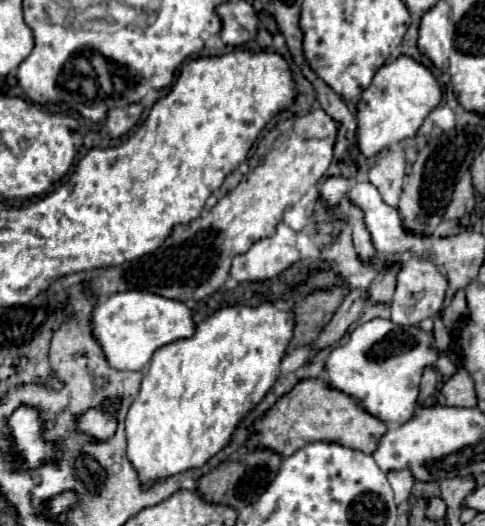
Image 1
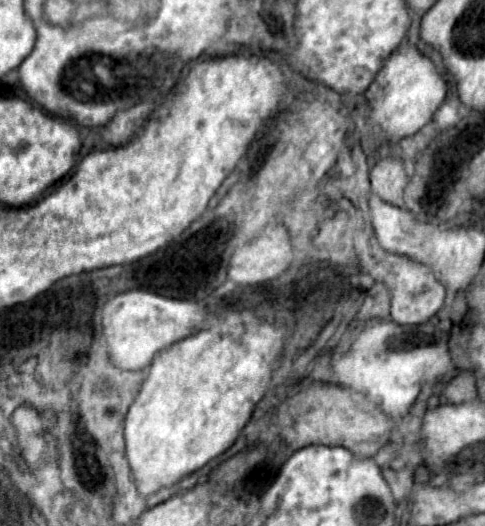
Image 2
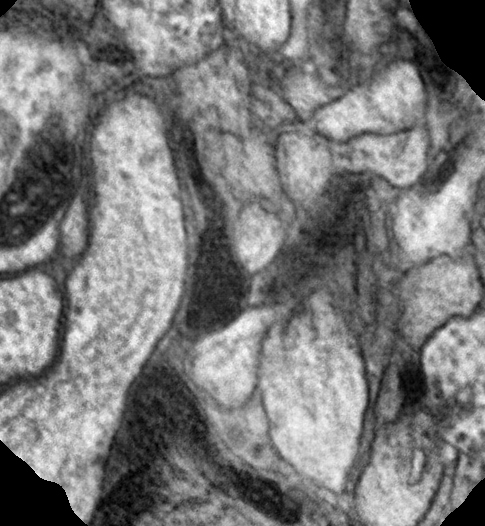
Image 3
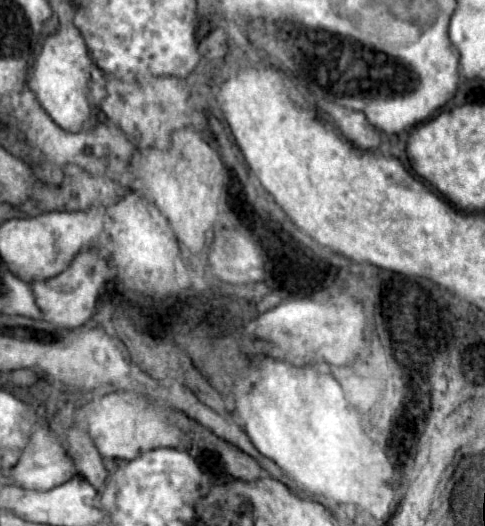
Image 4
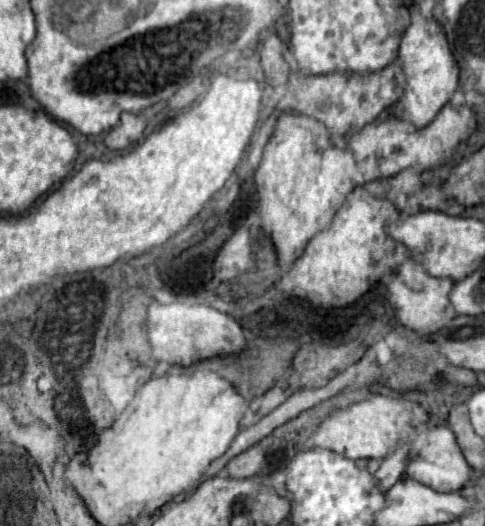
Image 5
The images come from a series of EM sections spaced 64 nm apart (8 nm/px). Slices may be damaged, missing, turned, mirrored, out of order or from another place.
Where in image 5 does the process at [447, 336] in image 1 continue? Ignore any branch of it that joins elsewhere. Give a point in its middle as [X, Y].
[451, 247]

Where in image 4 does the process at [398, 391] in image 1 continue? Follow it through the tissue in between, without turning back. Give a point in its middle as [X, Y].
[11, 343]

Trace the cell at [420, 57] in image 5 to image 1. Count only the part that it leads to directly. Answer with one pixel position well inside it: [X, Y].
[404, 93]

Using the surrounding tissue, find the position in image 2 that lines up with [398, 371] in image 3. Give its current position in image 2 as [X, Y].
[267, 451]

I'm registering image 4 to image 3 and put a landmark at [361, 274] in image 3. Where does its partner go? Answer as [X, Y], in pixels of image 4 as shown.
[178, 355]

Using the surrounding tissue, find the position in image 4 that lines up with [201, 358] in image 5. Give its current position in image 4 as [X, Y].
[283, 358]

